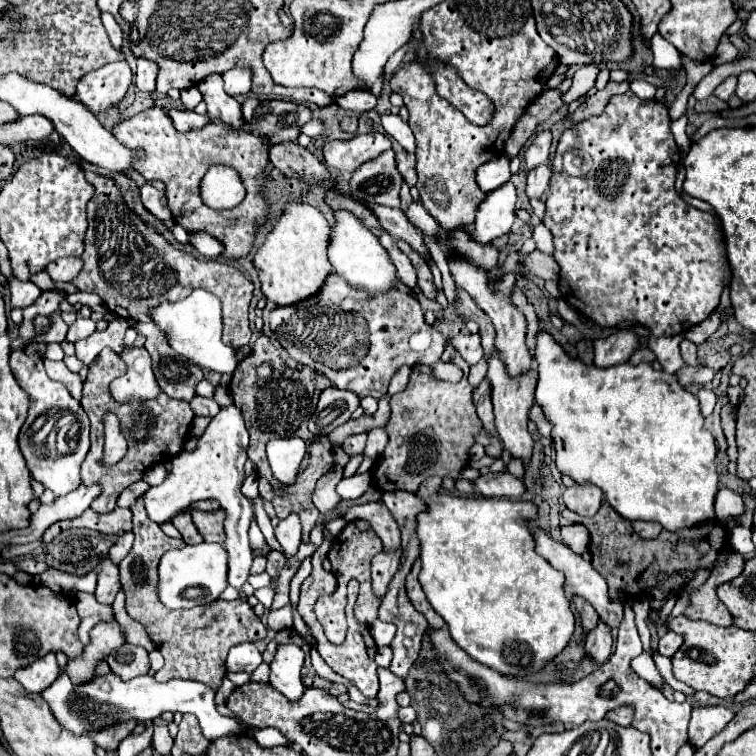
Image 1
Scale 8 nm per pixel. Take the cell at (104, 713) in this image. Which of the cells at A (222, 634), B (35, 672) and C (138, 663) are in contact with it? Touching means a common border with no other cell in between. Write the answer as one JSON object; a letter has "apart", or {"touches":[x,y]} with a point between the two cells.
{"A":{"touches":[185,679]},"B":{"touches":[51,684]},"C":{"touches":[123,678]}}

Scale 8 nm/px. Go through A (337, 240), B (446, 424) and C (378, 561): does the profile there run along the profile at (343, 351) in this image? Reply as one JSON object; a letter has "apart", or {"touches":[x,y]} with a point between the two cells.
{"A":{"touches":[355,288]},"B":{"touches":[444,360]},"C":"apart"}

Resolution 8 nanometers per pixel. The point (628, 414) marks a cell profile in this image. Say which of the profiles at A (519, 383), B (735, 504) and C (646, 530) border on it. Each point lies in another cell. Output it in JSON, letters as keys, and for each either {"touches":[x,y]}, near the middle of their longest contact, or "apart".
{"A":{"touches":[536,383]},"B":{"touches":[714,502]},"C":{"touches":[649,521]}}

